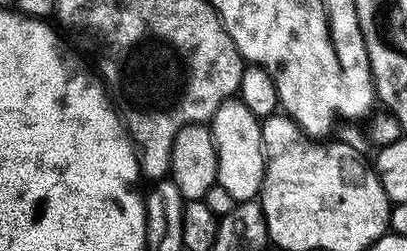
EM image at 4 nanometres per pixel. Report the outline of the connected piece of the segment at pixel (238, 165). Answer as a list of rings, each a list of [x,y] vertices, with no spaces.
[[[226,99],[208,120],[208,126],[216,145],[218,162],[217,186],[228,189],[239,203],[248,203],[259,198],[266,172],[266,154],[262,152],[262,125],[259,116],[248,109],[241,99]]]

